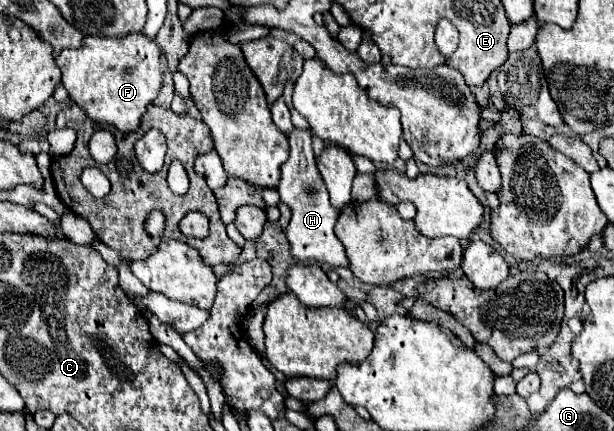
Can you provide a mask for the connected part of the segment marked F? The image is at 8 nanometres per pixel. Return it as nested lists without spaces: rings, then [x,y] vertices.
[[[130,32],[122,38],[84,36],[80,48],[64,48],[56,54],[62,70],[62,84],[70,98],[80,104],[96,122],[106,122],[122,132],[140,126],[144,108],[158,96],[162,82],[162,50],[144,32]]]

